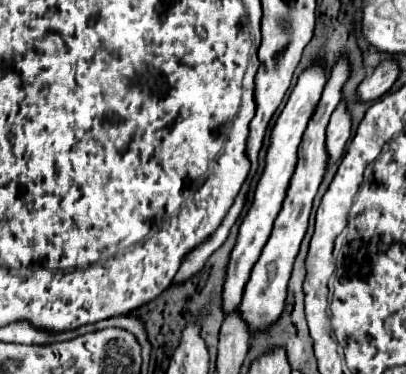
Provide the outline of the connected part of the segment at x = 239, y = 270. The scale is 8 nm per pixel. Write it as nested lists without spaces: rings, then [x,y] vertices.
[[[311,65],[309,69],[305,69],[295,85],[295,89],[289,95],[287,105],[283,107],[281,115],[277,117],[273,129],[271,129],[271,137],[269,137],[269,149],[265,155],[265,167],[263,173],[257,181],[255,187],[255,195],[253,195],[253,203],[249,207],[249,211],[245,213],[241,225],[239,225],[239,235],[235,241],[235,247],[229,255],[229,263],[227,263],[227,271],[225,271],[225,283],[223,283],[223,293],[221,293],[221,309],[225,315],[235,313],[235,309],[239,309],[241,297],[243,297],[243,287],[249,279],[249,273],[253,269],[253,263],[259,259],[261,249],[265,247],[269,235],[271,235],[271,227],[273,221],[277,217],[277,211],[281,209],[281,203],[285,199],[285,191],[289,187],[289,179],[295,171],[297,165],[297,147],[301,143],[303,131],[321,99],[321,91],[327,83],[327,75],[323,65]]]

